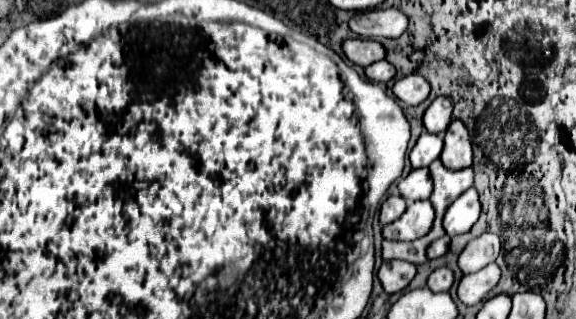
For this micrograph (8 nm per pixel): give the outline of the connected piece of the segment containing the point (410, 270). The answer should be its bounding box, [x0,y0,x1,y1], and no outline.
[377,261,417,293]

